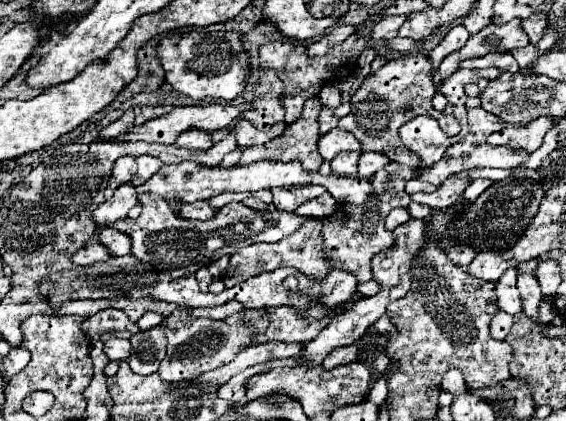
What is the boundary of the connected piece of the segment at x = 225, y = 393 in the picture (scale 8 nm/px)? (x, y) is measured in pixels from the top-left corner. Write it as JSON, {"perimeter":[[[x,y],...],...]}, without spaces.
{"perimeter":[[[284,358],[284,360],[276,360],[276,362],[264,362],[264,364],[256,364],[252,368],[246,368],[242,370],[240,374],[232,376],[226,384],[222,384],[218,388],[218,398],[222,400],[232,400],[232,402],[240,402],[244,396],[246,396],[246,390],[244,390],[244,384],[250,376],[258,374],[258,372],[264,372],[264,370],[272,370],[272,368],[278,368],[278,366],[298,366],[298,360],[296,358]]]}

